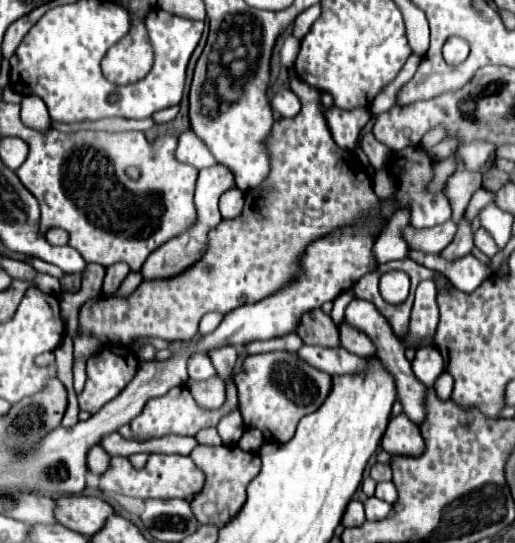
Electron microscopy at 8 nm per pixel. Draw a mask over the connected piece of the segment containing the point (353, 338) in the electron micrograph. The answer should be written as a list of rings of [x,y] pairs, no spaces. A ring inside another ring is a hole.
[[[342,321],[338,325],[340,331],[340,343],[346,351],[358,355],[358,357],[374,357],[374,343],[366,337],[366,333],[354,329],[352,325],[348,325],[346,321]]]

